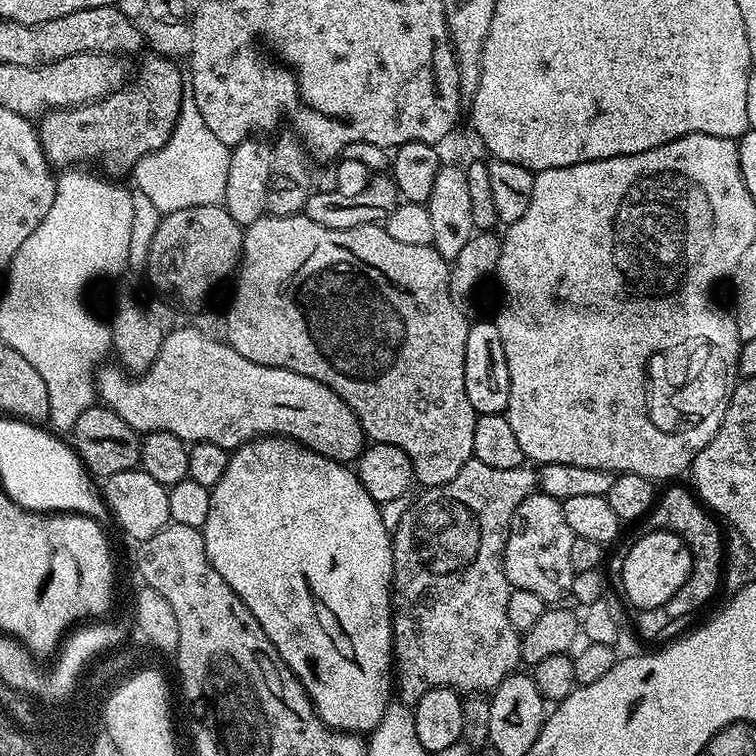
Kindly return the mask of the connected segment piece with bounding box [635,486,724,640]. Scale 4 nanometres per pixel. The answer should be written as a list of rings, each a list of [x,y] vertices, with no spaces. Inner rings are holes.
[[[691,487],[668,488],[659,493],[658,499],[652,505],[651,512],[646,517],[646,524],[649,529],[663,530],[672,532],[675,528],[692,528],[688,536],[692,536],[692,545],[689,550],[692,551],[692,573],[688,576],[688,581],[666,602],[657,608],[645,608],[637,611],[636,628],[645,636],[652,640],[655,636],[660,636],[667,630],[668,624],[675,620],[680,620],[683,616],[688,616],[691,612],[699,610],[703,604],[708,604],[712,600],[712,595],[722,588],[722,569],[724,567],[724,538],[721,529],[716,529],[717,521],[713,513],[694,495]],[[704,528],[704,532],[700,532]]]

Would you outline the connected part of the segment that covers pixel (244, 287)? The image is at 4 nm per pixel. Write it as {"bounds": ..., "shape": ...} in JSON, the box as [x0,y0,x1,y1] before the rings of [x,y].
{"bounds":[224,214,478,488],"shape":[[[265,214],[244,228],[244,251],[240,257],[238,271],[235,273],[236,289],[232,292],[232,301],[228,304],[228,313],[224,316],[224,328],[228,331],[226,342],[242,358],[255,364],[271,368],[285,368],[294,374],[302,374],[306,378],[314,378],[314,382],[322,382],[342,398],[354,410],[364,427],[365,437],[377,444],[398,446],[410,458],[412,475],[417,485],[424,488],[437,488],[462,470],[466,462],[473,459],[474,426],[478,413],[470,406],[470,398],[466,398],[464,389],[464,363],[466,362],[466,338],[470,327],[465,313],[454,306],[450,298],[450,278],[452,269],[449,261],[438,254],[431,244],[426,246],[410,246],[407,242],[398,242],[390,238],[388,231],[379,223],[363,224],[357,228],[334,230],[326,226],[318,226],[308,216],[273,216]]]}

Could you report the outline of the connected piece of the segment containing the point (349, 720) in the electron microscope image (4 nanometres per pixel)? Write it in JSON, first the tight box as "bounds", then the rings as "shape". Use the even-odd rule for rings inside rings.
{"bounds":[202,436,394,733],"shape":[[[257,436],[255,440],[247,440],[229,455],[226,474],[218,478],[218,482],[210,489],[210,514],[202,529],[206,554],[226,578],[230,590],[242,598],[242,602],[254,614],[258,626],[266,630],[266,638],[274,642],[282,662],[286,662],[298,679],[306,694],[312,700],[316,713],[328,728],[339,732],[371,733],[378,726],[386,706],[390,703],[388,691],[394,688],[394,653],[392,651],[392,614],[390,603],[392,594],[392,537],[390,529],[382,522],[381,505],[377,504],[370,494],[366,494],[366,486],[362,486],[360,477],[349,465],[339,464],[336,460],[326,458],[314,450],[310,450],[298,440],[289,440],[287,436]]]}

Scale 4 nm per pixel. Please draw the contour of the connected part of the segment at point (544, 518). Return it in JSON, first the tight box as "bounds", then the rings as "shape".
{"bounds":[504,492,576,602],"shape":[[[531,492],[518,510],[514,510],[514,518],[510,518],[510,530],[504,547],[504,573],[512,588],[530,590],[538,594],[546,602],[560,602],[572,591],[570,566],[570,546],[574,546],[576,535],[566,522],[563,503],[550,498],[545,492]]]}

